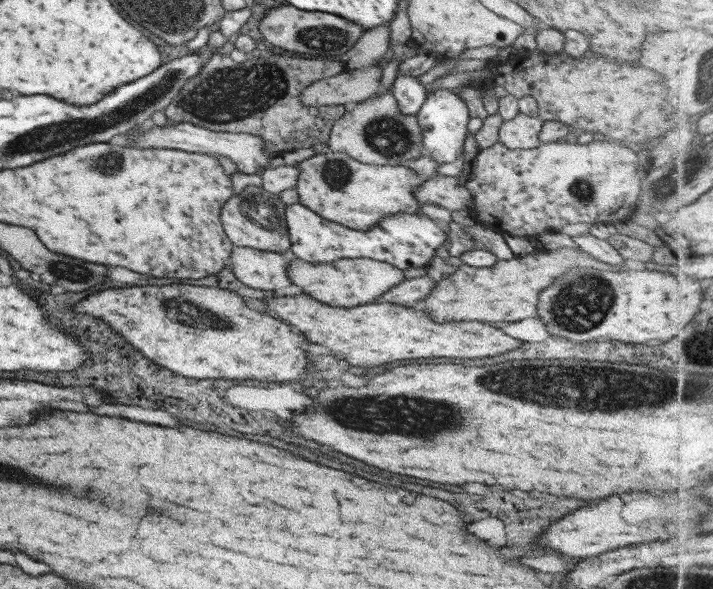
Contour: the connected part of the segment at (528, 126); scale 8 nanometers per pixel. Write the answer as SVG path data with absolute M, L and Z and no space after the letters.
M519 113L500 125L499 141L512 150L537 147L541 144L539 134L543 121L540 117Z

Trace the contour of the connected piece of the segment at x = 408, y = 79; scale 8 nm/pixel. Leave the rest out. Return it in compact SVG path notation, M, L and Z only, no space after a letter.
M397 75L392 92L398 101L398 112L402 116L414 116L419 111L427 97L426 88L418 77Z

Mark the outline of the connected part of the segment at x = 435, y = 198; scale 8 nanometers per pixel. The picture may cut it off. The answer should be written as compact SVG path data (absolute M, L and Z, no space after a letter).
M437 175L424 179L413 192L420 203L433 204L449 211L473 208L473 196L470 191L458 183L458 177Z

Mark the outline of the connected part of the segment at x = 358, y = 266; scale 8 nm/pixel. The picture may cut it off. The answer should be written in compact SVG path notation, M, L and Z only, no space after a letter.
M289 255L288 276L292 284L302 288L303 293L335 307L365 305L386 294L400 284L404 271L386 262L364 258L341 258L334 262L304 262Z

